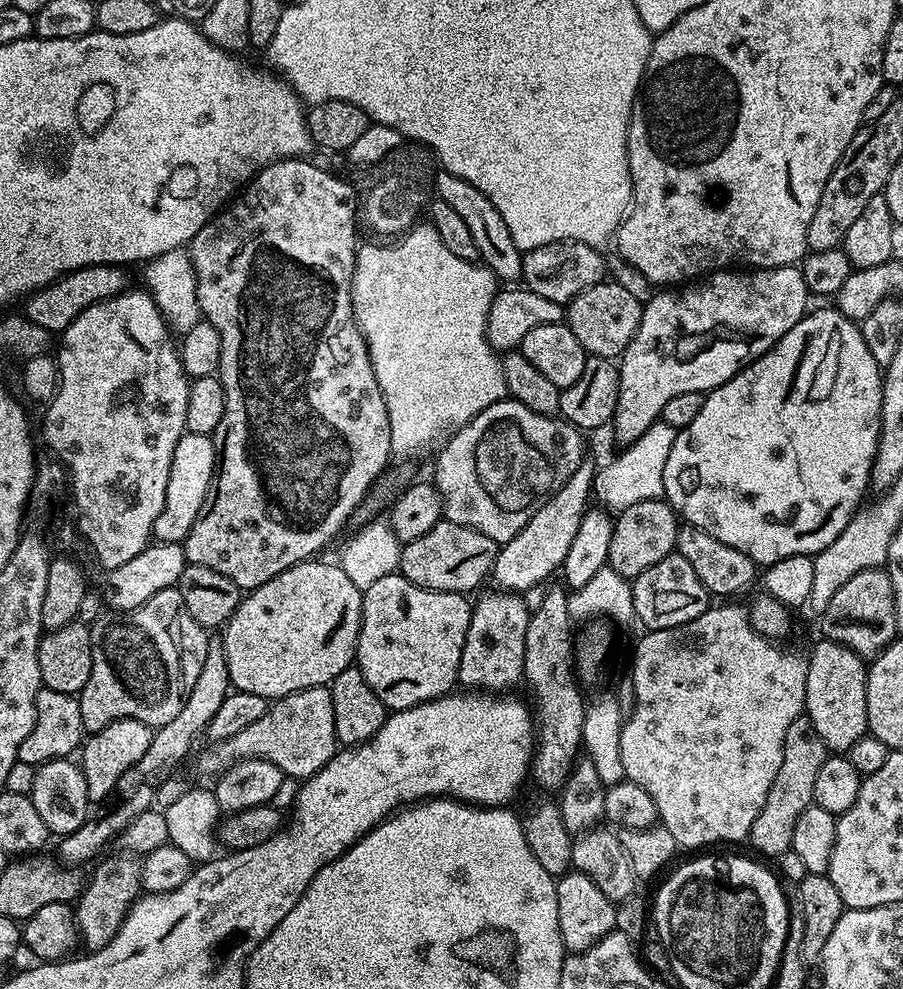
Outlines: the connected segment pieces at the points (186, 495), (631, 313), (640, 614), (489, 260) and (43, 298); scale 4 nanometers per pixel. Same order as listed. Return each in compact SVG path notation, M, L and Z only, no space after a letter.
M185 431L183 438L174 446L174 462L170 462L170 482L166 482L166 502L158 522L152 527L153 537L161 544L179 544L190 534L190 526L202 510L202 502L216 475L216 446L212 436Z
M601 282L582 290L566 306L566 323L568 329L578 338L588 356L619 357L634 338L638 322L642 318L642 301L634 298L630 290L623 288L619 282Z
M673 550L662 562L654 562L650 570L642 570L636 579L631 581L634 617L641 620L645 629L669 628L682 626L682 622L694 622L698 614L710 607L710 593L702 586L702 578L694 574L690 562Z
M443 170L435 173L434 192L442 202L450 202L450 207L461 216L462 222L466 222L467 228L470 229L470 238L474 238L474 246L478 250L480 260L485 268L495 274L497 281L519 281L524 274L522 270L524 253L518 246L514 246L510 226L506 226L506 221L502 219L502 214L498 214L494 202L490 202L490 198L486 198L486 194L478 190L478 186L470 186L466 178L458 178Z
M95 264L68 272L53 284L47 284L45 288L40 288L27 297L23 305L23 315L31 323L44 327L51 334L63 333L70 326L70 322L74 322L74 318L82 314L82 310L129 291L128 276L124 272L127 271L118 264Z

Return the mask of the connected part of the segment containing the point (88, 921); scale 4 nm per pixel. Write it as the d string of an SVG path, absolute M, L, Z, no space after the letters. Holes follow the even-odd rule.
M108 856L95 865L92 877L87 877L82 891L74 904L76 930L85 949L104 948L118 932L124 915L132 907L133 900L141 895L140 860L132 856ZM104 860L104 861L103 861ZM101 863L101 864L100 864ZM100 864L100 865L99 865Z

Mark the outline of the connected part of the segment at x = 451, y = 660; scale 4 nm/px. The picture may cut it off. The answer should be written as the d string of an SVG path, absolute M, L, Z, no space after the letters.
M401 574L378 578L378 582L374 582L374 586L363 589L362 595L364 601L362 602L362 618L360 619L360 633L356 643L354 664L355 667L359 668L362 678L366 678L366 682L370 682L370 690L374 690L374 694L378 694L378 698L384 703L384 707L392 712L401 712L407 708L416 708L428 700L437 700L440 696L449 695L455 689L452 687L457 687L458 684L462 646L466 642L466 630L470 630L473 601L462 592L436 592L433 589L424 589L422 586L408 581Z

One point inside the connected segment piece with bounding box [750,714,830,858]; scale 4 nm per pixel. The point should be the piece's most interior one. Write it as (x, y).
(804, 752)

